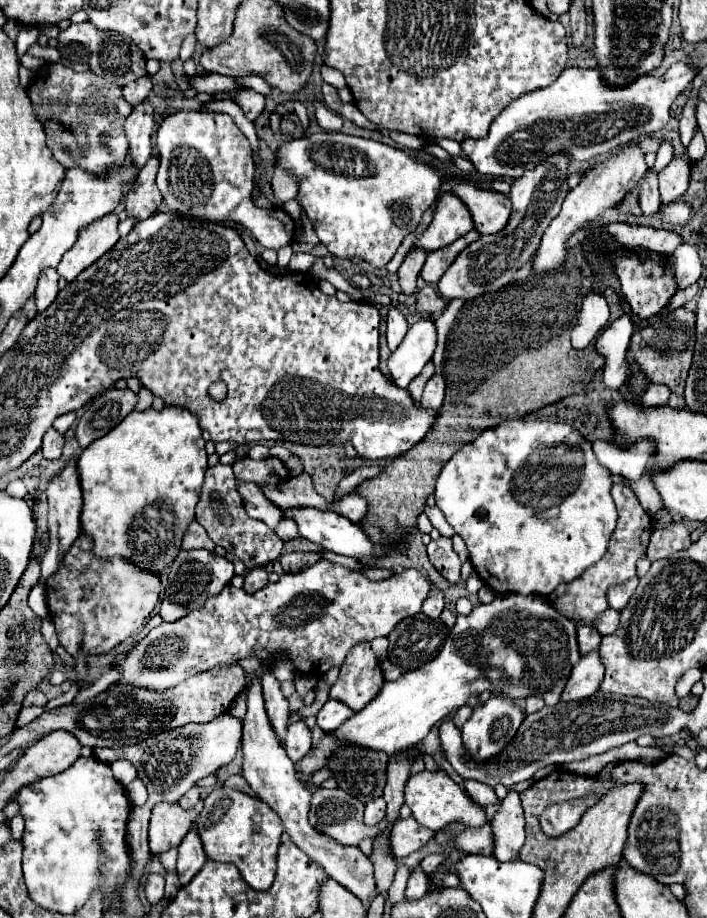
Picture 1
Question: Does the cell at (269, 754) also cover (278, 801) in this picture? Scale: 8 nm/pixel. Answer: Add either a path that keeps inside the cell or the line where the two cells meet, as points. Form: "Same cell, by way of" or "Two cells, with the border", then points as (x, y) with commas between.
Same cell, by way of (280, 778)

